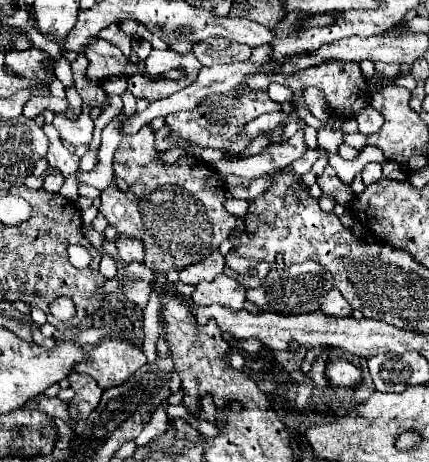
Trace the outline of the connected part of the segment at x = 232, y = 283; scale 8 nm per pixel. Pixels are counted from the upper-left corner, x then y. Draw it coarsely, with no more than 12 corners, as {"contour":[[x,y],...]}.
{"contour":[[217,275],[193,291],[195,305],[243,309],[245,287]]}

